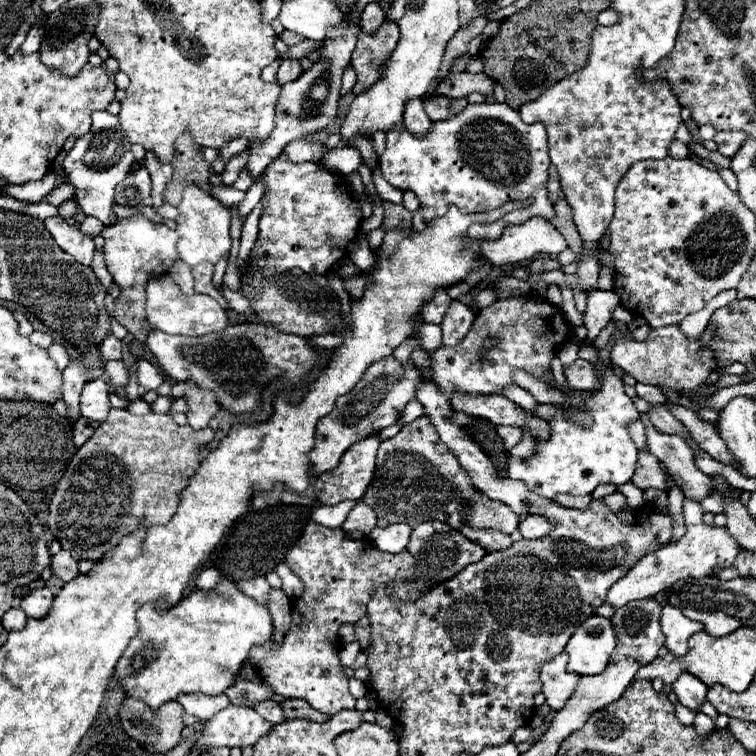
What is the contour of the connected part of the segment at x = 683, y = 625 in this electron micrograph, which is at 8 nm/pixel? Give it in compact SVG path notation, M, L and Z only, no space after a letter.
M665 606L661 612L661 628L667 638L665 646L669 648L669 652L675 656L685 656L687 654L687 640L695 632L703 630L703 624L687 620L687 616L683 616L683 612L679 612L673 606Z

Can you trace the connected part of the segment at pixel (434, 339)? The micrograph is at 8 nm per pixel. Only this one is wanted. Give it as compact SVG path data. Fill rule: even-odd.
M425 324L423 330L419 332L419 342L421 346L441 346L441 328L433 326L433 324Z

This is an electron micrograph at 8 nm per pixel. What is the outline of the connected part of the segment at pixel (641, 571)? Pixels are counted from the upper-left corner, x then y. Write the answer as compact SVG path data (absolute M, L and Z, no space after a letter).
M685 498L683 500L683 512L685 512L685 526L687 534L677 542L669 546L661 546L657 552L643 556L623 580L615 582L607 594L607 602L611 602L615 608L621 608L629 600L639 600L639 598L653 598L655 594L663 592L665 588L671 588L675 580L681 580L685 576L709 576L713 570L719 566L731 566L737 552L739 544L735 544L733 536L727 532L727 528L717 528L717 526L705 526L701 524L701 504L697 500Z

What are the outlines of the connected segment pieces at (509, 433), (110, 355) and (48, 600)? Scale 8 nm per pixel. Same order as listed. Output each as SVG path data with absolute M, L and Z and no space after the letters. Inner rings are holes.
M497 426L497 434L501 436L507 450L511 450L521 440L521 428L517 426Z
M109 334L100 344L98 355L104 362L121 359L121 340L117 340L113 334Z
M45 586L45 588L33 590L29 596L25 596L25 598L21 600L21 610L23 610L29 618L45 618L47 612L51 610L51 604L53 604L53 594L51 594L51 590Z

